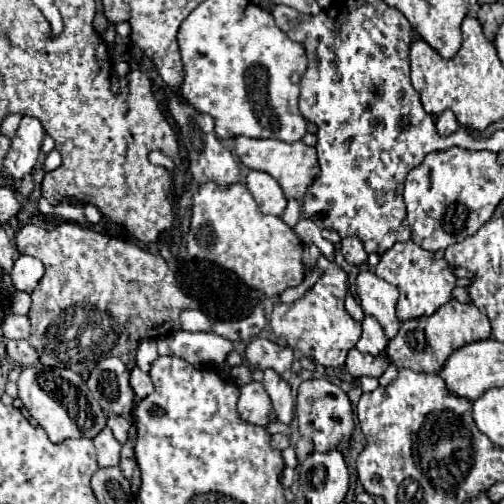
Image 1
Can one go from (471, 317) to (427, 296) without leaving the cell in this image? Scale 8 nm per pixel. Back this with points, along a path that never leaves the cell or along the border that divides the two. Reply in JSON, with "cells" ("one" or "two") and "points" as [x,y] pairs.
{"cells":"two","points":[[402,321],[431,316],[431,314],[434,314],[441,306],[443,306],[443,304],[449,303],[449,300],[452,300],[452,297]]}

